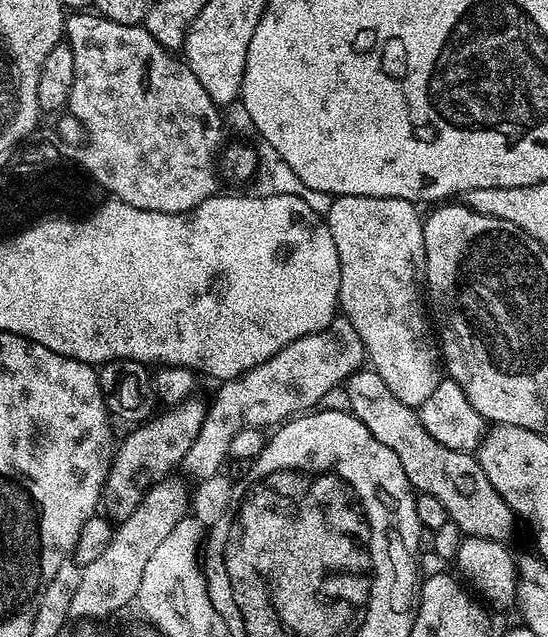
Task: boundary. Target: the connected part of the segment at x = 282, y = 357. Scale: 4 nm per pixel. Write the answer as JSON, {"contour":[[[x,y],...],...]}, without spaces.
{"contour":[[[335,318],[324,330],[320,330],[316,334],[308,334],[304,338],[284,346],[284,350],[280,350],[272,358],[260,362],[251,372],[245,372],[243,376],[238,376],[235,380],[219,383],[214,401],[212,399],[209,401],[204,426],[200,426],[200,434],[196,438],[196,442],[192,442],[192,450],[188,450],[188,454],[181,462],[181,467],[186,468],[187,474],[194,476],[195,481],[219,475],[218,464],[227,463],[232,438],[236,434],[240,434],[242,428],[266,430],[269,429],[269,424],[278,426],[299,414],[309,413],[315,406],[321,405],[318,403],[337,384],[338,387],[345,385],[346,381],[367,363],[367,360],[366,347],[360,334],[356,334],[356,326],[352,326],[352,322],[348,319]]]}

